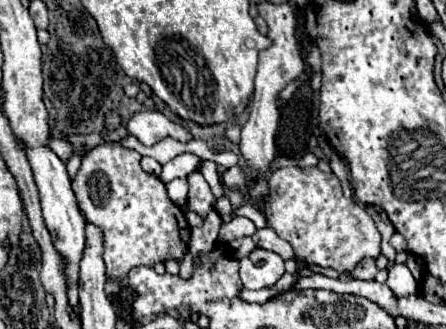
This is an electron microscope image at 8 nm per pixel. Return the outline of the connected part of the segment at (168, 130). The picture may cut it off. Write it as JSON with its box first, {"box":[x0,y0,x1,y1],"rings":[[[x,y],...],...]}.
{"box":[125,111,192,147],"rings":[[[139,111],[127,119],[125,127],[129,135],[137,137],[139,143],[149,145],[149,147],[168,136],[183,143],[192,140],[187,127],[167,119],[161,111]]]}

